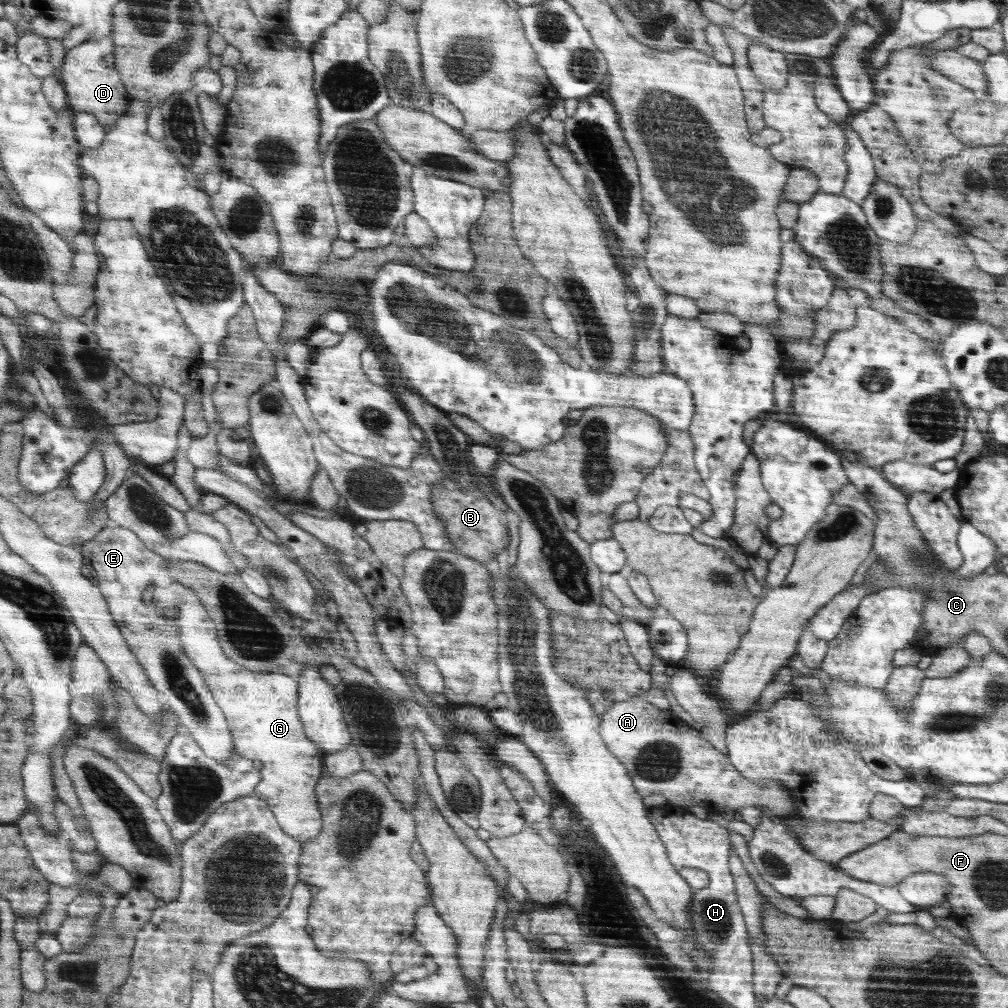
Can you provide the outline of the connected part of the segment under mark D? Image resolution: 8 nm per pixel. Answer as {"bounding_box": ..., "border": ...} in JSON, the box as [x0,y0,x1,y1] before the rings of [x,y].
{"bounding_box":[61,35,132,126],"border":[[[112,35],[100,38],[88,39],[84,42],[79,42],[70,47],[67,52],[65,63],[61,68],[61,76],[66,85],[66,90],[69,94],[69,104],[76,113],[92,112],[98,116],[100,124],[108,126],[108,124],[118,124],[118,120],[125,116],[128,112],[132,97],[129,94],[127,84],[122,78],[117,66],[117,58],[115,55],[116,43]]]}

